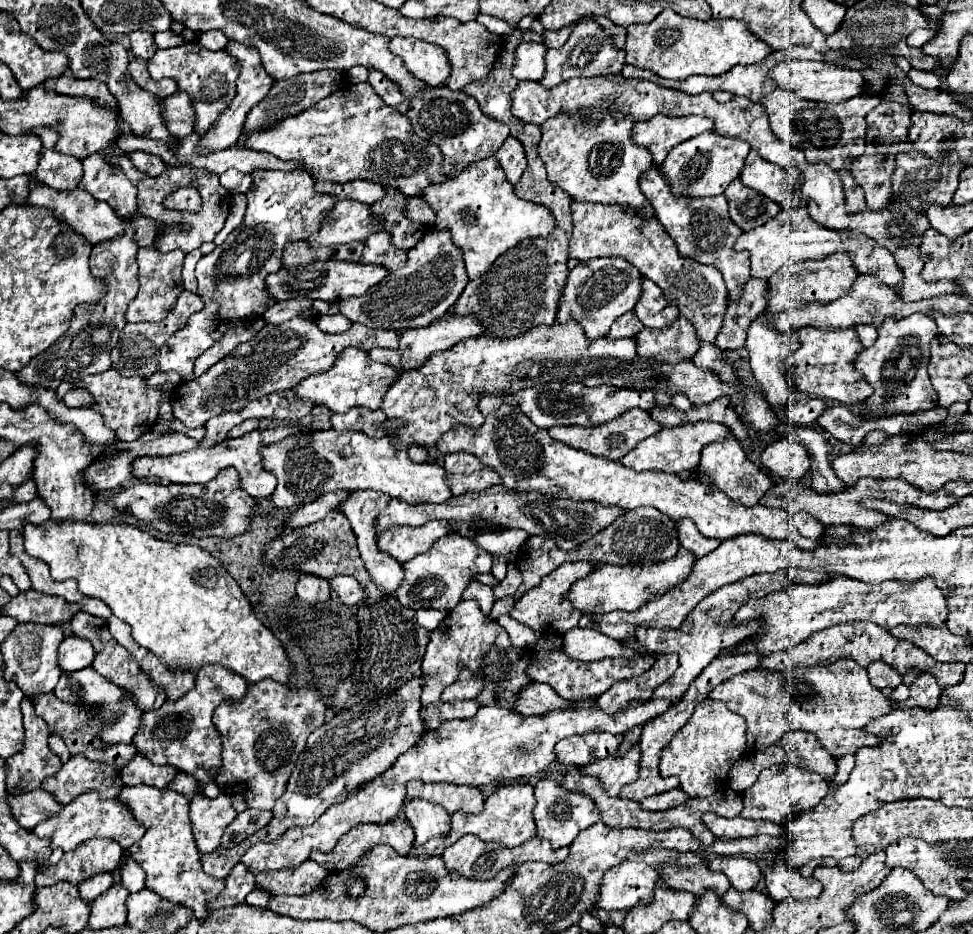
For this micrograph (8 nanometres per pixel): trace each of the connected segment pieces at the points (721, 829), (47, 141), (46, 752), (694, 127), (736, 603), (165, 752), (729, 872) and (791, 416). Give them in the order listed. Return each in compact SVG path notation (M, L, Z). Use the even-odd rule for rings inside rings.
M706 812L702 816L702 824L718 838L750 838L750 836L758 836L758 834L768 834L768 836L784 834L782 826L778 826L774 822L746 820L742 816L724 818L714 812Z
M36 128L34 132L42 138L42 156L36 178L42 180L42 184L50 184L50 188L76 188L80 184L80 160L54 150L58 134L52 130Z
M28 698L22 700L22 714L24 714L24 730L26 730L26 738L24 738L24 748L22 752L10 756L10 760L6 760L6 786L10 792L18 794L18 792L30 792L30 790L38 790L42 780L48 776L54 776L58 772L58 768L62 768L62 762L56 754L52 754L52 750L48 748L48 724L34 712L34 706Z
M654 116L650 122L638 122L634 126L634 142L638 146L646 146L652 152L654 164L662 164L668 152L702 132L712 130L712 120L702 116L684 116L684 118L668 118Z
M778 572L778 574L756 574L744 580L738 580L734 584L726 584L718 590L714 590L710 596L706 596L700 604L694 606L694 610L686 616L686 620L682 622L682 626L678 630L666 630L666 628L646 628L646 626L638 626L636 628L636 636L638 642L648 648L650 652L658 652L658 654L678 654L680 658L680 666L674 672L674 676L660 688L656 688L654 696L658 698L668 698L672 702L680 700L686 692L686 688L694 682L694 678L726 648L732 648L734 644L740 644L742 640L746 640L746 636L750 636L750 628L730 628L730 620L734 616L734 612L738 612L738 608L750 600L750 596L766 596L768 592L780 590L786 584L786 572Z
M206 664L198 670L194 688L178 700L166 700L162 708L144 712L134 744L152 764L170 764L192 774L198 782L210 782L222 768L222 736L212 724L214 710L226 700L242 700L248 690L244 676L230 672L218 664Z
M718 856L708 864L712 870L724 872L730 880L730 884L744 892L744 890L752 890L758 880L760 880L760 868L754 860L748 858L740 858L740 856Z
M806 396L806 398L798 398L794 400L784 416L792 422L792 424L802 424L802 426L810 426L816 422L816 418L826 410L826 402L814 396Z

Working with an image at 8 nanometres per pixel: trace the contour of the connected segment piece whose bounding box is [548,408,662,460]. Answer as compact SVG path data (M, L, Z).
M634 408L632 412L626 412L626 416L620 416L618 420L612 420L610 424L598 426L598 428L578 428L578 426L554 426L550 428L550 436L558 442L570 444L576 450L590 452L594 456L604 456L608 460L620 460L624 454L628 454L636 444L656 432L660 432L662 426L650 418L648 412L642 412L640 408Z

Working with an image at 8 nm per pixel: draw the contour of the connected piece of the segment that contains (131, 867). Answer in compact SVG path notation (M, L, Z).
M124 852L124 856L121 857L120 874L122 884L130 888L130 893L139 892L146 886L144 871L128 852Z

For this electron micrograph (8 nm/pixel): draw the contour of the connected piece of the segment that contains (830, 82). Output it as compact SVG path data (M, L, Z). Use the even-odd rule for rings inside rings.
M788 60L788 62L774 66L770 70L770 78L774 78L784 90L790 90L800 98L814 100L814 102L840 104L840 102L846 102L864 92L864 78L858 70L850 70L850 68L842 68L836 64L826 64L826 62Z

